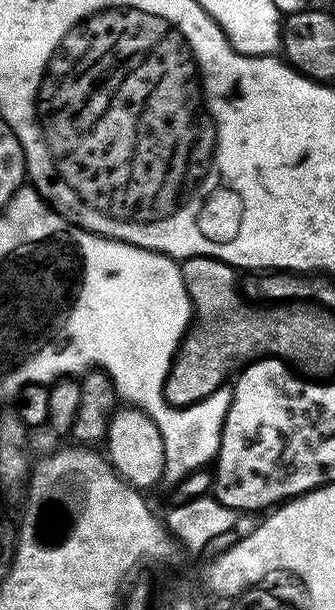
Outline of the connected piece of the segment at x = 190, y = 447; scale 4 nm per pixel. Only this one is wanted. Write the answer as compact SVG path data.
M224 388L218 389L203 400L182 406L186 408L163 406L160 402L153 404L152 420L157 428L155 431L165 457L165 472L162 476L164 484L176 485L194 470L199 471L202 468L202 460L210 464L215 455L219 455L222 433L219 432L218 426L224 426L220 423L220 418L226 418L230 405L231 393Z

